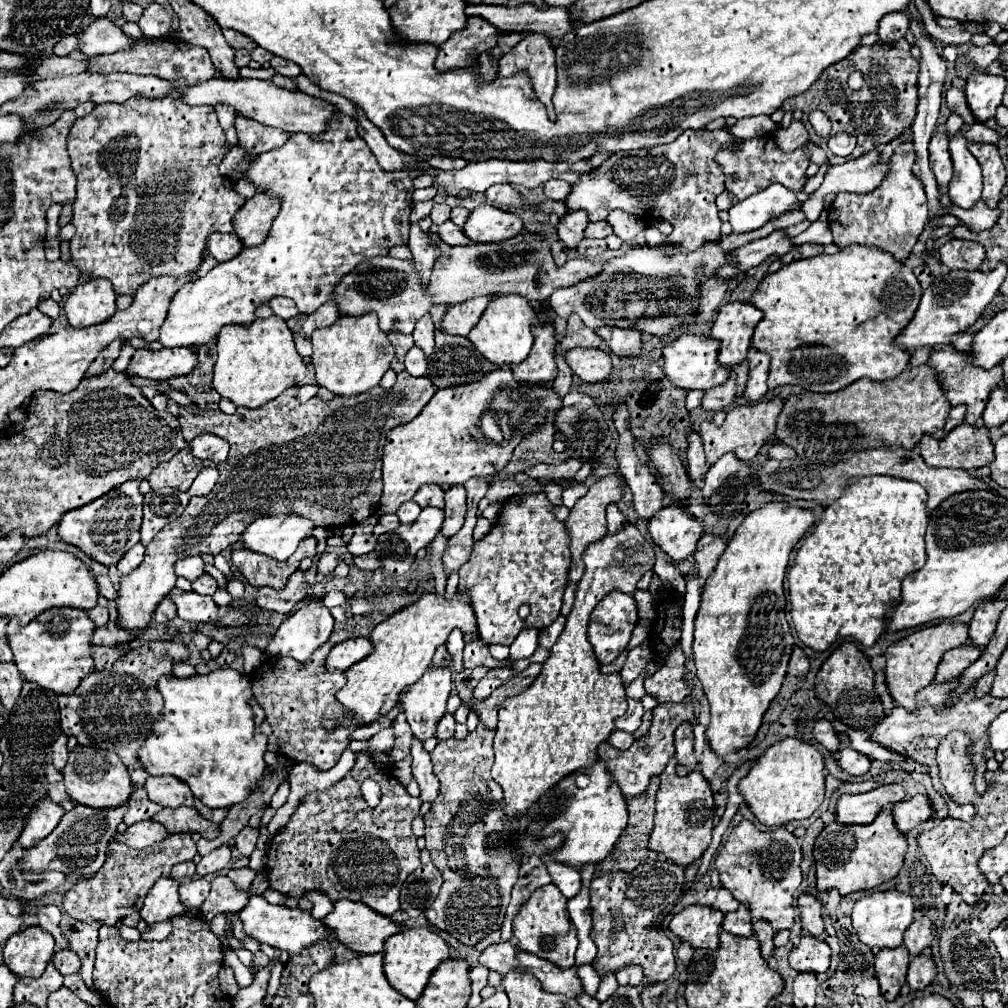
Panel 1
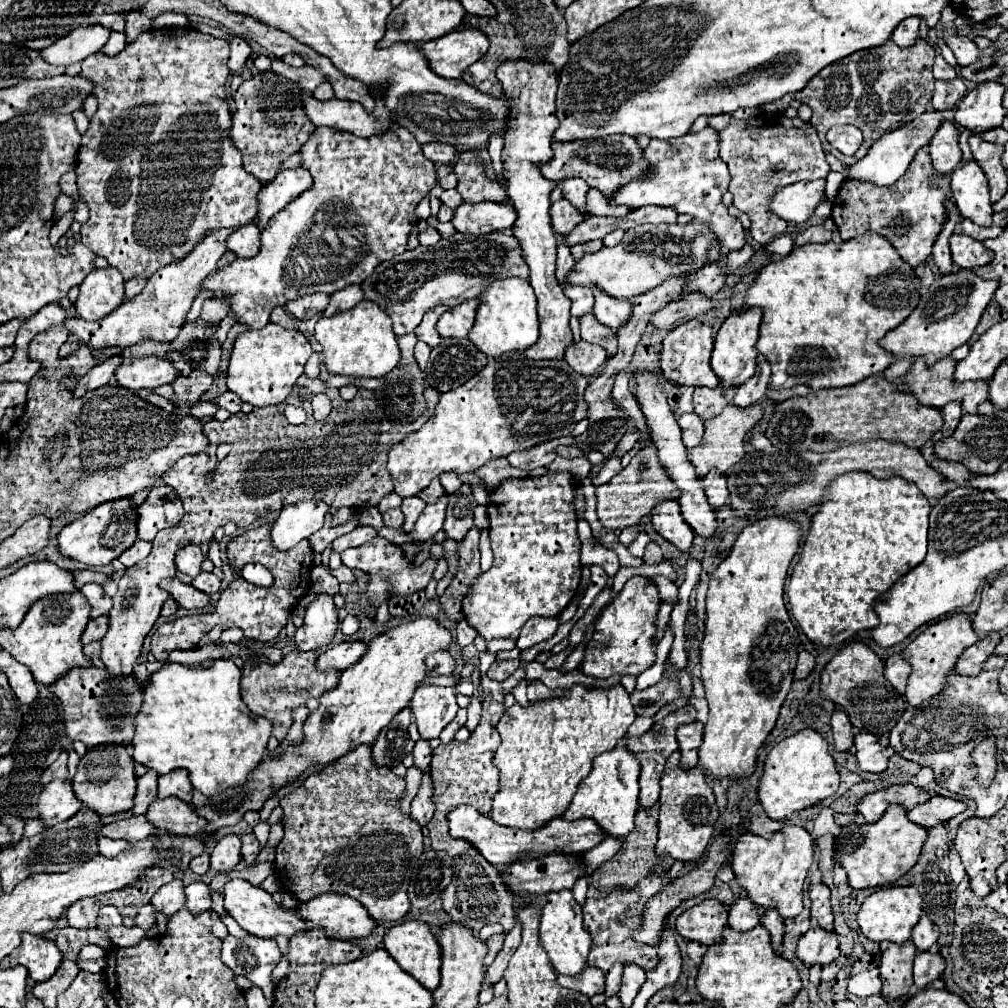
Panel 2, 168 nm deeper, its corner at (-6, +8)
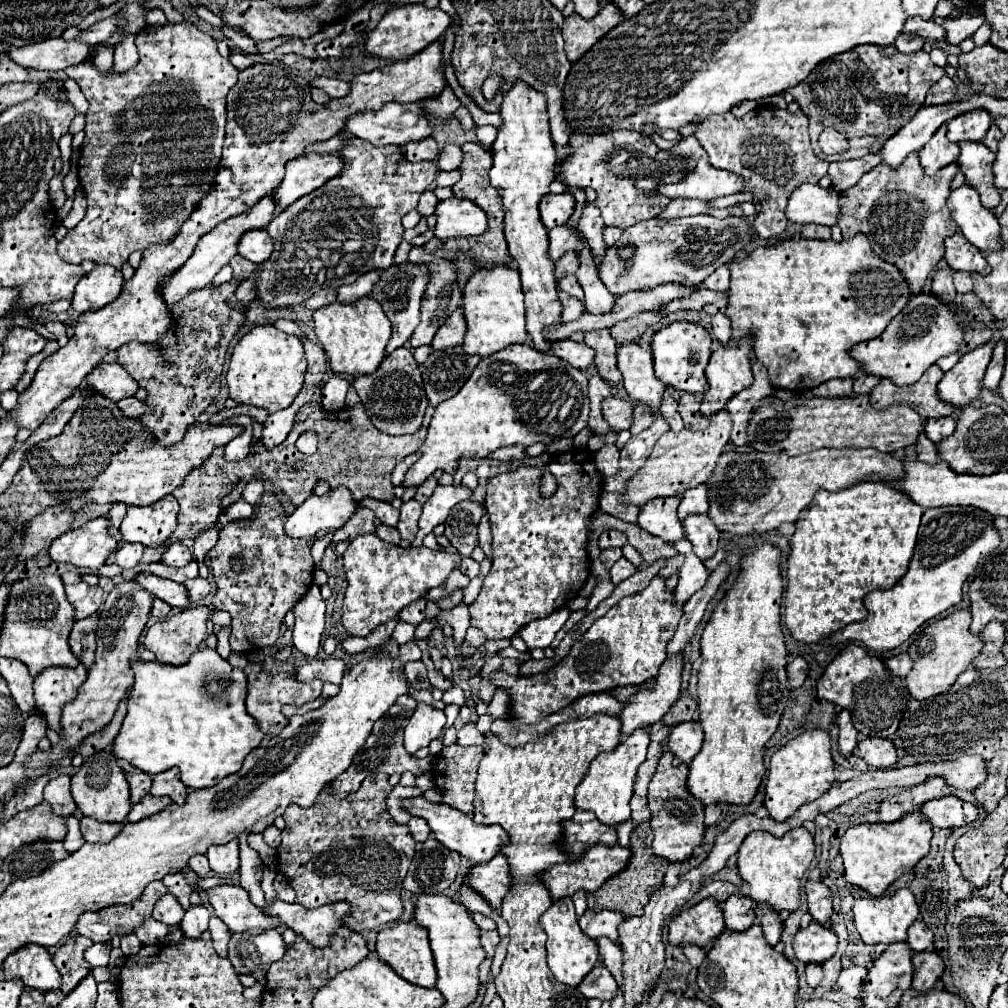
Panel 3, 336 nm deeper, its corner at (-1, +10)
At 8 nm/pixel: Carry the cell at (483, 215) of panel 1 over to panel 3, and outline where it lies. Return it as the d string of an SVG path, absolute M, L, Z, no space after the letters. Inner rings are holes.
M457 197L439 201L435 215L437 215L435 235L439 239L481 235L489 225L487 215L481 207Z

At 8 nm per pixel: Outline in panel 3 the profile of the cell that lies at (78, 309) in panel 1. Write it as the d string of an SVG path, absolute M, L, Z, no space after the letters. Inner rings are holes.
M95 265L93 271L85 273L73 293L71 307L77 313L97 311L117 299L123 287L123 275L119 269L109 265Z

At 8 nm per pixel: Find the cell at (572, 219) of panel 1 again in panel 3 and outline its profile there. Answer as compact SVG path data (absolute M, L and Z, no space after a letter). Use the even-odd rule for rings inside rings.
M569 191L561 193L561 195L545 195L539 203L539 213L541 213L541 221L547 229L565 225L569 221L569 217L575 211L575 201L573 195Z

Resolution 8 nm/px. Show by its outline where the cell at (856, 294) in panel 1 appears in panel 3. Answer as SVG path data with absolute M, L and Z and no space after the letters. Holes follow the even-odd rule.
M863 233L849 241L783 241L773 247L759 247L745 259L731 263L731 287L727 317L733 325L733 341L743 335L753 335L753 353L769 371L769 381L775 389L805 391L835 377L859 375L861 363L849 353L851 347L875 339L885 331L889 321L901 313L911 293L903 273L877 257Z

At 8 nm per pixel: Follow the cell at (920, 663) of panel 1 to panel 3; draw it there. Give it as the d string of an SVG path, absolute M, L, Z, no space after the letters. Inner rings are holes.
M959 609L927 625L921 637L909 645L907 653L913 659L913 669L905 677L905 683L913 699L929 699L937 693L947 691L955 683L955 679L967 669L967 665L971 665L971 661L979 655L983 641L979 635L973 635L969 631L969 625L971 625L971 613L967 609Z

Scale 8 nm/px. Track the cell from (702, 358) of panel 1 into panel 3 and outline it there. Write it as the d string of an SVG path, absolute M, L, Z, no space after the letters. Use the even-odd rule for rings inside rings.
M675 321L667 327L659 329L653 335L651 351L655 361L655 375L673 389L687 391L687 393L705 393L707 391L707 377L705 377L705 365L711 357L713 339L711 335L699 325L689 321Z

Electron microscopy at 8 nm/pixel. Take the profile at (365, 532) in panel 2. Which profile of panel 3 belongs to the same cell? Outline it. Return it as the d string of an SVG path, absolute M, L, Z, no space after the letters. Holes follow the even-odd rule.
M361 507L341 529L337 529L333 533L333 543L341 543L341 541L351 541L357 535L365 535L365 533L375 533L375 523L373 523L375 515L371 509Z

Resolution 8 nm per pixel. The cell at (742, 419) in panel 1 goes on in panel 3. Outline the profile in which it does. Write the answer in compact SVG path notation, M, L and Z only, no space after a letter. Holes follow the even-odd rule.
M723 409L721 413L713 415L709 427L703 431L683 429L677 435L673 431L667 431L665 435L661 435L653 447L653 453L645 461L645 465L627 481L623 503L641 507L655 497L683 495L685 489L705 483L709 479L709 473L713 473L719 455L725 451L729 443L731 427L733 427L733 421L729 421L729 413Z

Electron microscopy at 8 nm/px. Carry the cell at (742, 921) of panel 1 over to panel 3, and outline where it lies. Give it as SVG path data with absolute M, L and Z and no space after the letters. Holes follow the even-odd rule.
M731 895L723 903L723 915L725 915L725 925L731 931L745 931L755 923L755 911L753 911L753 901L743 895Z

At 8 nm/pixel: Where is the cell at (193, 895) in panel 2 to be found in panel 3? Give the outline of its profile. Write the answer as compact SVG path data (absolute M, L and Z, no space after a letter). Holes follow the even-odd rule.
M191 905L181 921L181 931L187 937L199 937L207 929L209 917L211 917L211 913L203 905Z

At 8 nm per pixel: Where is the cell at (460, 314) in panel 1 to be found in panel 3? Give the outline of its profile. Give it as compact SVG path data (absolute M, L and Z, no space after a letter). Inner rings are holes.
M457 307L445 319L445 323L439 327L439 331L435 333L435 339L433 339L431 347L433 349L447 349L447 347L461 345L465 331L467 331L467 325L465 325L465 319L463 319L463 309Z

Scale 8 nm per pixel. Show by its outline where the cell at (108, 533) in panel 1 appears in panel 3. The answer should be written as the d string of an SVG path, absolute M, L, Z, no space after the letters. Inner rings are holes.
M97 517L87 521L83 527L57 537L57 541L49 547L49 557L53 561L97 571L111 561L117 547L117 539L109 533L109 519Z

